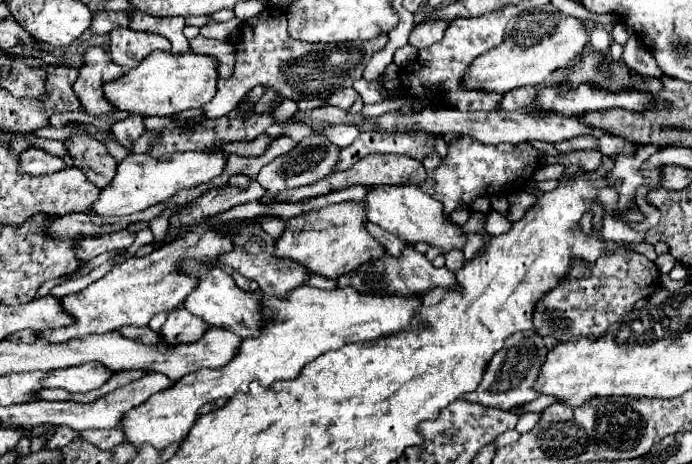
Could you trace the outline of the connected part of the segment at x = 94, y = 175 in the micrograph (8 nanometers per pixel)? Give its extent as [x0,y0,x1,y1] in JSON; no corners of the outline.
[66,133,118,189]

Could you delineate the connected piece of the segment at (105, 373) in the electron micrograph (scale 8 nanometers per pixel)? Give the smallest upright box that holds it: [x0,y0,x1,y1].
[42,363,112,393]

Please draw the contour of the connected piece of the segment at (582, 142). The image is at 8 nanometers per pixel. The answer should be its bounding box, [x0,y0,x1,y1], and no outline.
[570,135,598,149]

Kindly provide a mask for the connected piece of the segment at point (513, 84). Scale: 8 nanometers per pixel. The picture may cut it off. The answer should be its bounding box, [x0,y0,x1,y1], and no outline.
[464,3,586,95]

